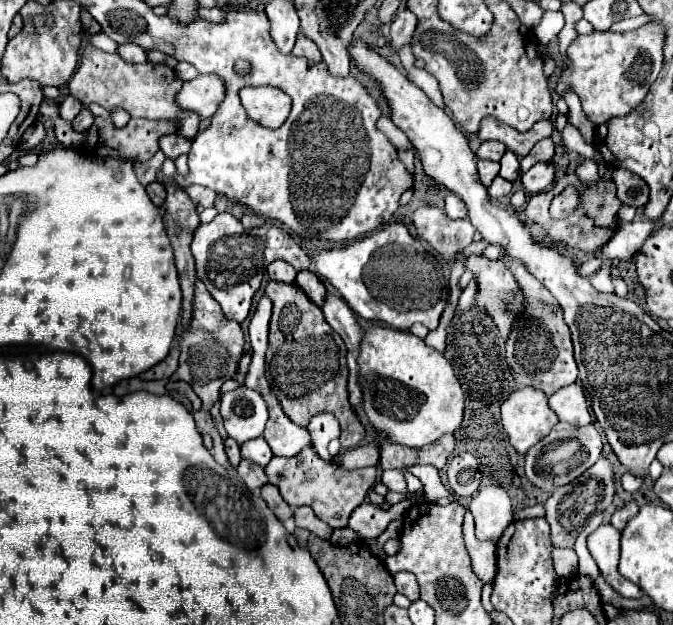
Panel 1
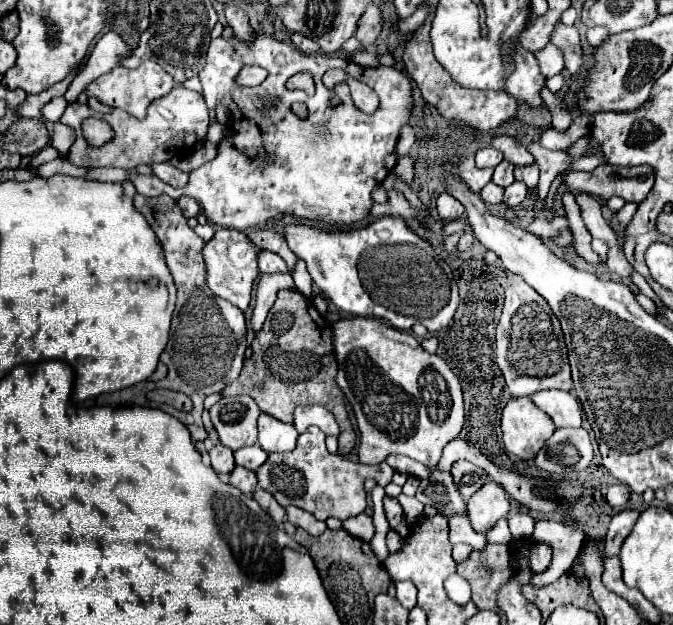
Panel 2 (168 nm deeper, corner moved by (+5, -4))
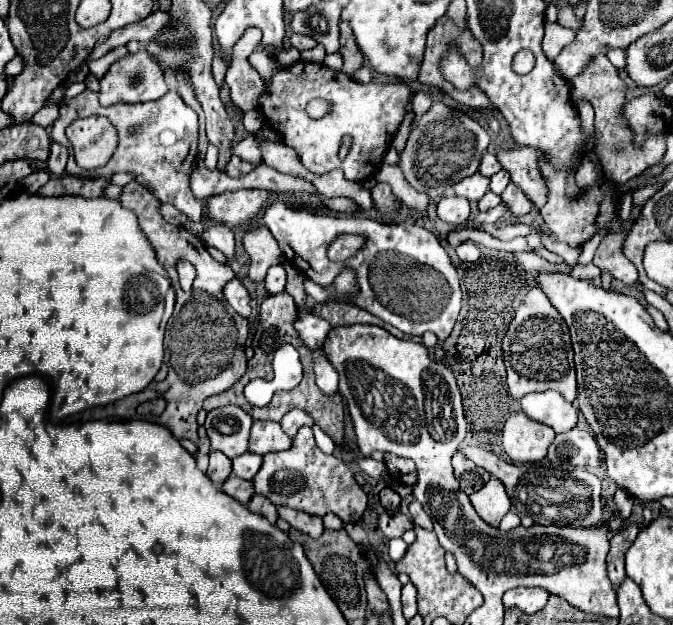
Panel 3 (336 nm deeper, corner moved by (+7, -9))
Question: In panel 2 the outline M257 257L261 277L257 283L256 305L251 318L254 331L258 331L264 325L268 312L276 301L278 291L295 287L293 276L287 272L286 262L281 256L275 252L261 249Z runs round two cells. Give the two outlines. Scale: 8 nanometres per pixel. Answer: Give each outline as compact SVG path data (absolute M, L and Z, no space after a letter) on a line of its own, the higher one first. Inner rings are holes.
M261 249L257 257L259 274L287 272L285 260L275 252Z
M289 272L259 275L261 277L257 283L256 305L251 318L254 331L258 331L264 325L268 312L276 301L278 291L295 287L293 276Z

